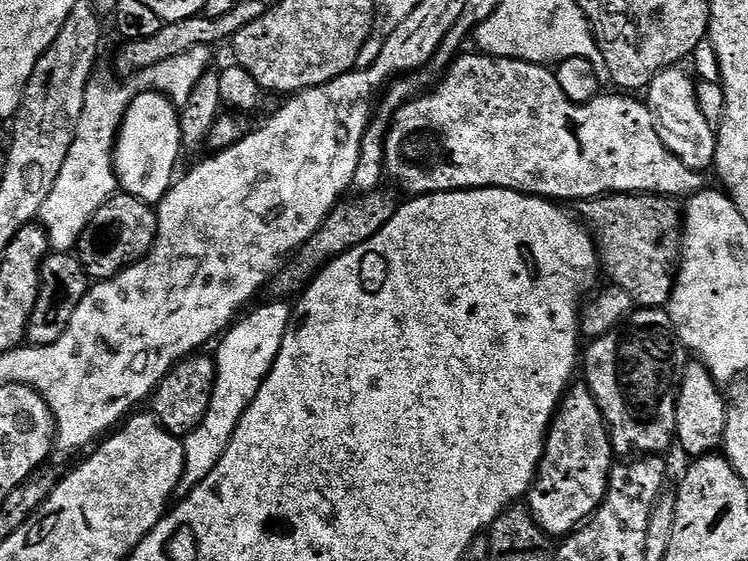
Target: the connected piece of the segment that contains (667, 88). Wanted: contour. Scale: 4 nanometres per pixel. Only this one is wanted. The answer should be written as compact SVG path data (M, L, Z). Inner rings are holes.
M677 66L659 72L646 89L646 103L654 118L654 130L658 130L658 138L662 138L664 145L687 168L704 172L716 162L717 129L708 121L706 114L702 114L702 106L698 106L697 81L691 80L684 70Z

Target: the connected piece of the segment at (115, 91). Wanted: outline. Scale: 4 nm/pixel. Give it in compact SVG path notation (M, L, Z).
M207 47L190 49L186 53L178 54L177 57L170 58L168 62L160 62L154 68L142 69L131 77L127 82L129 84L96 84L97 82L89 83L86 90L86 98L84 99L84 105L82 106L82 114L78 118L78 130L74 130L74 142L70 142L70 154L66 154L66 162L62 162L62 171L58 174L58 182L54 182L54 186L50 190L50 194L46 194L46 202L42 202L42 210L38 217L39 223L42 225L44 233L48 236L48 247L53 253L66 252L71 253L73 249L79 245L82 234L86 230L86 226L90 222L90 218L94 218L94 214L98 214L98 210L107 202L111 200L113 196L118 192L118 181L116 178L116 167L112 161L112 151L116 149L116 136L120 132L120 123L124 121L124 112L128 108L128 103L132 101L133 96L141 92L157 91L163 92L173 104L177 106L184 106L188 104L190 98L190 90L194 90L194 86L198 84L201 78L203 78L205 72L209 71L210 64L208 64L208 54L210 54Z

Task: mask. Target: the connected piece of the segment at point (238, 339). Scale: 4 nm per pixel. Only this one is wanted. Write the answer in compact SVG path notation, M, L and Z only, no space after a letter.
M288 302L272 303L276 304L268 304L257 312L249 311L243 319L233 323L219 341L220 349L214 352L216 361L214 394L206 410L206 418L202 418L198 427L182 440L184 473L176 487L177 497L188 496L192 488L201 484L206 474L210 474L210 470L218 466L222 454L226 454L234 438L234 430L238 430L238 422L254 402L258 390L264 385L264 380L278 358L278 350L282 350L282 338L288 333L288 323L292 321L293 305Z

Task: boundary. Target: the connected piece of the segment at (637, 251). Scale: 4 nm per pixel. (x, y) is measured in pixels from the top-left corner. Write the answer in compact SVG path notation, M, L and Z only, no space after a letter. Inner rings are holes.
M617 192L579 205L579 219L596 241L607 279L626 290L636 308L664 308L672 299L682 247L682 212L672 204L666 196Z

